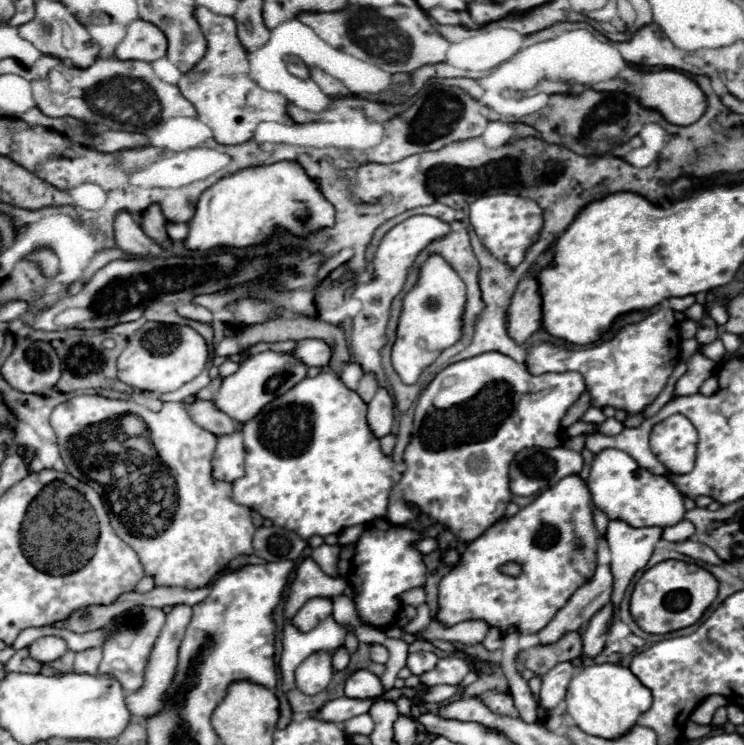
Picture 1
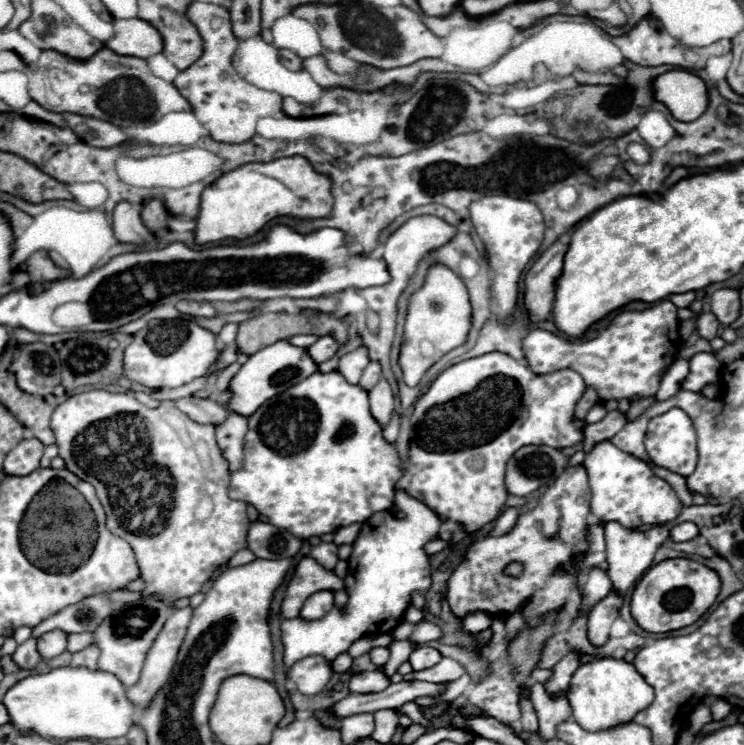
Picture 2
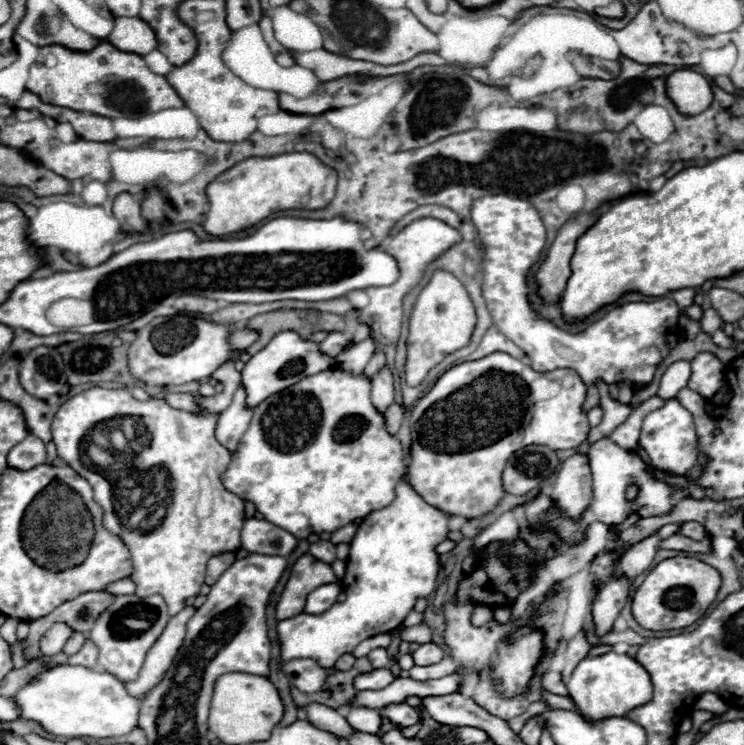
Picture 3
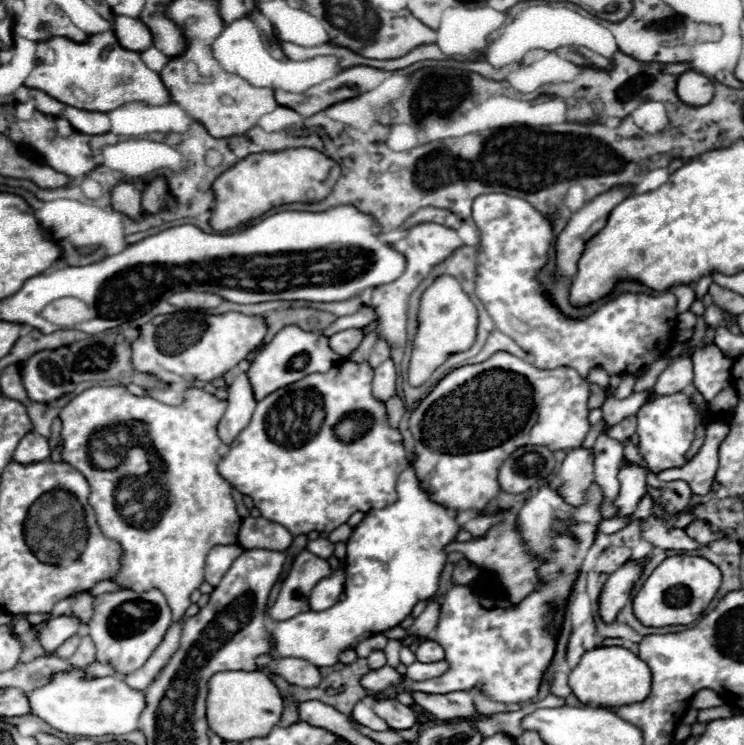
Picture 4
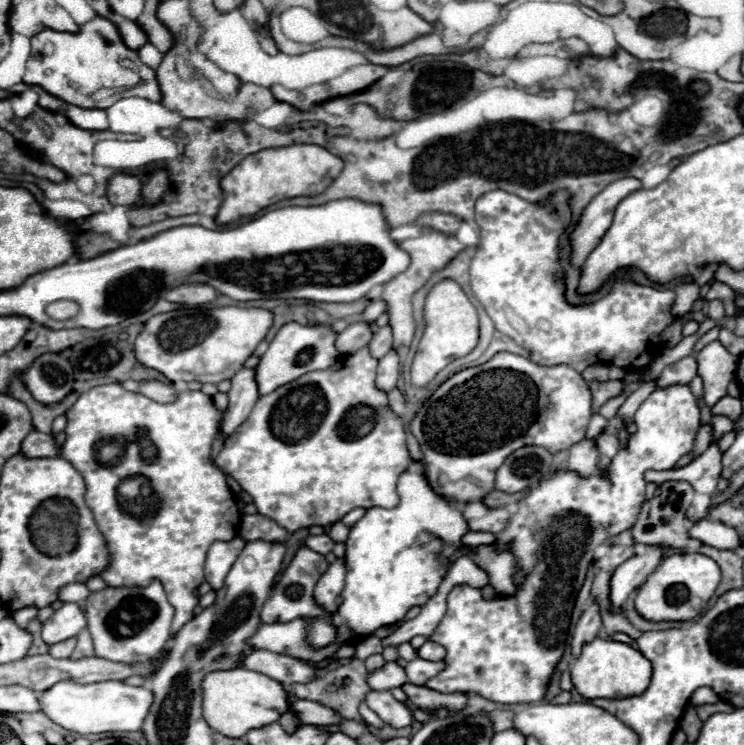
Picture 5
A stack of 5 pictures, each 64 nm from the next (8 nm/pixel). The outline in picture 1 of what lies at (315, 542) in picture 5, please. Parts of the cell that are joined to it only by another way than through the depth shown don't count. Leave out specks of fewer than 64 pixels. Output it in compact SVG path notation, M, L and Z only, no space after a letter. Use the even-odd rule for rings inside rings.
M322 544L318 548L312 550L312 556L310 556L328 576L340 576L338 574L338 562L340 562L340 546L328 546L328 544Z

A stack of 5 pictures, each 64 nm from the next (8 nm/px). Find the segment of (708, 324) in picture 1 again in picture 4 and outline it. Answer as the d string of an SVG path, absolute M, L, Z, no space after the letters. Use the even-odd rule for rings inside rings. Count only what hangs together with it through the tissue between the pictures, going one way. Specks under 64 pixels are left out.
M708 306L706 312L704 312L704 320L706 320L706 326L708 328L718 328L720 324L724 324L724 314L718 306Z

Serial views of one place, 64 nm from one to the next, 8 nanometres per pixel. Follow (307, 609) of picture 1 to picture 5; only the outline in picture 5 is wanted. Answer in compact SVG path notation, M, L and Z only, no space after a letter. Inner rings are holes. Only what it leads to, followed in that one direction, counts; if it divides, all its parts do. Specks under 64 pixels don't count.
M338 558L334 564L328 566L326 574L318 580L318 584L314 588L314 600L320 608L324 608L328 612L336 610L336 598L340 596L340 592L344 588L344 576L346 576L344 560Z

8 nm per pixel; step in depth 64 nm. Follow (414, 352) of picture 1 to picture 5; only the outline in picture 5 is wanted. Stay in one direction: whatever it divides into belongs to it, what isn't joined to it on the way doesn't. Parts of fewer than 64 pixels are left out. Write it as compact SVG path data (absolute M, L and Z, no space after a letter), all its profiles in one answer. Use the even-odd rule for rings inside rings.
M440 280L432 286L424 302L424 320L426 328L410 368L410 380L416 388L426 386L450 360L466 356L478 344L478 312L454 280Z

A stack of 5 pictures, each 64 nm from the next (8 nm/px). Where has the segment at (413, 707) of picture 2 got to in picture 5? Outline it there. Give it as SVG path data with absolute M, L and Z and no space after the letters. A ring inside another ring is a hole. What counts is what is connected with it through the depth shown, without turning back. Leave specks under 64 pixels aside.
M388 690L384 692L368 692L366 696L366 704L390 726L394 728L404 728L404 726L410 726L414 716L412 712L408 710L406 704L398 702Z

